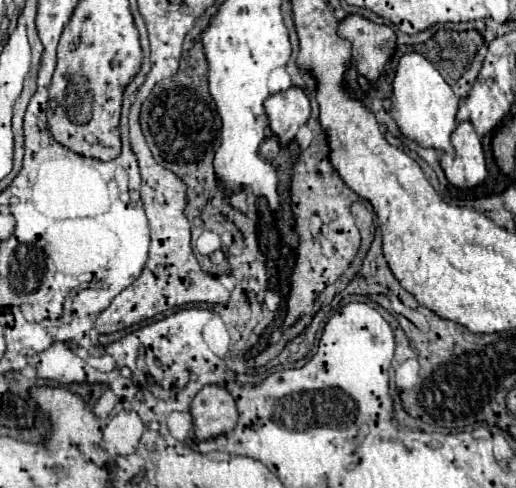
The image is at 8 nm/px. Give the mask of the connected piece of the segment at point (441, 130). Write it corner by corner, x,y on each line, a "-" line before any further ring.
406,53
398,61
394,77
394,93
390,115
400,127
402,135
416,141
422,147
440,149
446,153
455,153
451,143
452,131
456,129
456,111
460,99
454,95
450,85
442,79
438,69
418,53

